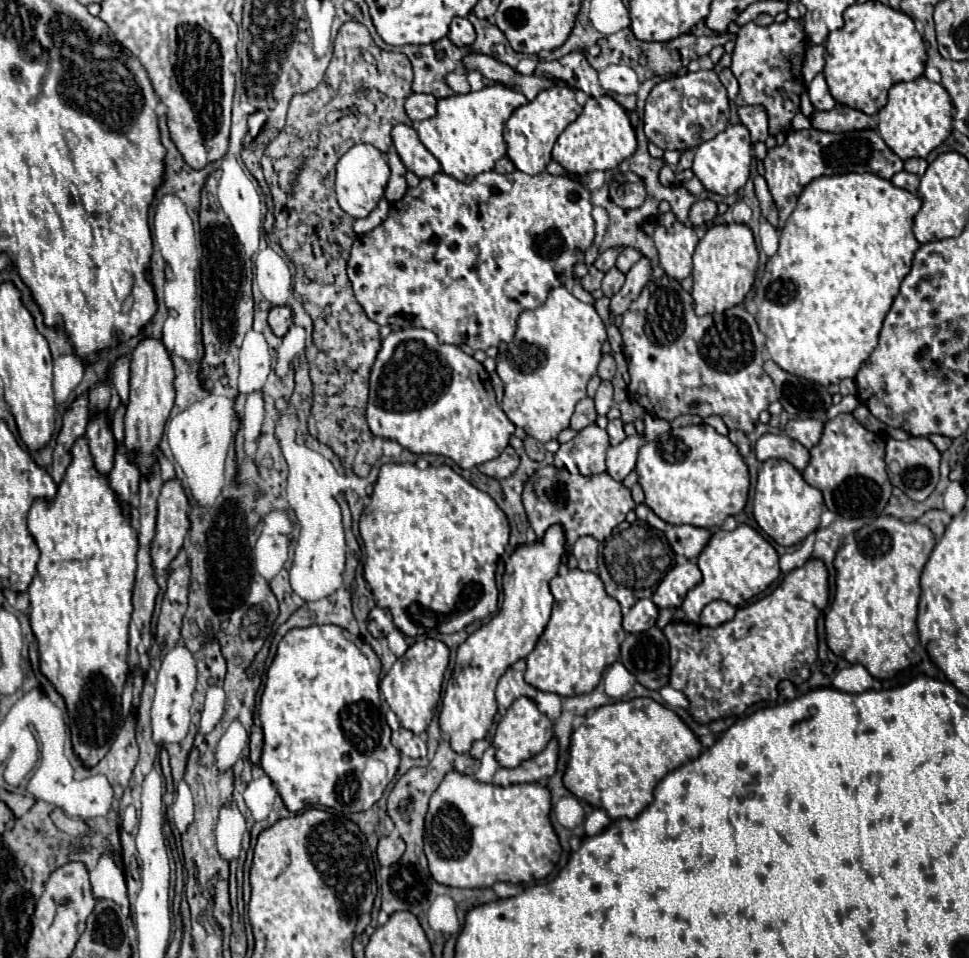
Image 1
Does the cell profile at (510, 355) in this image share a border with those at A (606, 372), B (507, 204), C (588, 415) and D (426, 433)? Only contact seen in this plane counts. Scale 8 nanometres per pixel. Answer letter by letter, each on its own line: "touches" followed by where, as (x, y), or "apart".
A: touches (598, 364)
B: touches (529, 309)
C: touches (573, 410)
D: touches (506, 415)

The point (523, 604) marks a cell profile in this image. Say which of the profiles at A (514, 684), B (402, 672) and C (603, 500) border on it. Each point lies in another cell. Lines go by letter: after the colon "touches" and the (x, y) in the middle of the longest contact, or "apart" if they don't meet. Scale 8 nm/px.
A: touches (500, 678)
B: touches (440, 702)
C: touches (563, 536)

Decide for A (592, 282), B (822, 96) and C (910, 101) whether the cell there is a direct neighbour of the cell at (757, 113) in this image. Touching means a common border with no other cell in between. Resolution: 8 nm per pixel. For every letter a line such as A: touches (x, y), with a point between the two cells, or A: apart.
A: apart
B: apart
C: apart

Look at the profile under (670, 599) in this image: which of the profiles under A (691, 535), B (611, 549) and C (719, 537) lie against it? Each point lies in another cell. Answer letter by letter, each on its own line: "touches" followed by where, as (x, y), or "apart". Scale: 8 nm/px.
A: touches (686, 559)
B: touches (663, 575)
C: touches (696, 584)

